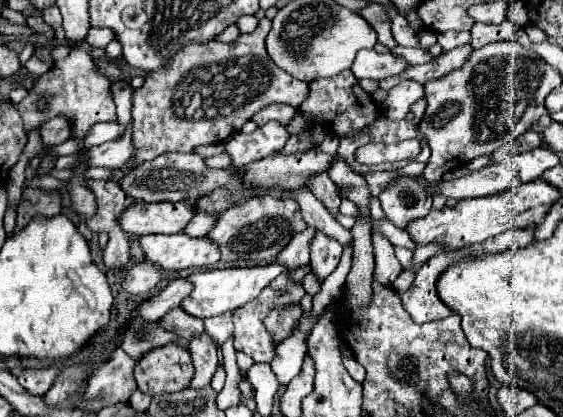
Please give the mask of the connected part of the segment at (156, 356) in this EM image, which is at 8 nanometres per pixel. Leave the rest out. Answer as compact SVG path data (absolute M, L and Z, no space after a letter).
M166 345L144 355L136 363L134 373L142 393L160 395L186 389L194 377L194 365L186 349Z

